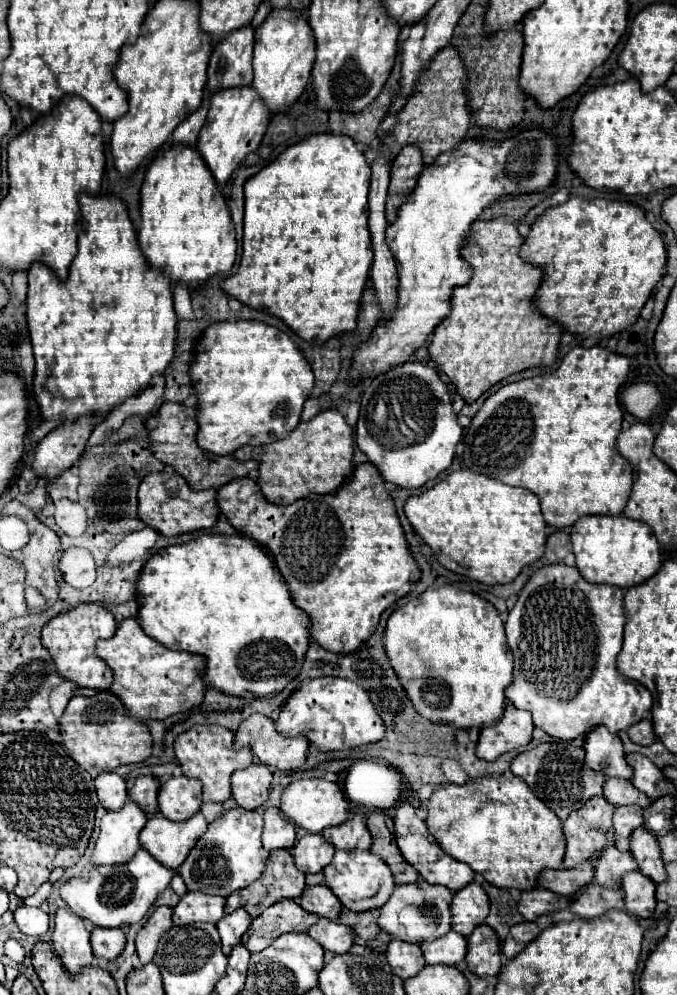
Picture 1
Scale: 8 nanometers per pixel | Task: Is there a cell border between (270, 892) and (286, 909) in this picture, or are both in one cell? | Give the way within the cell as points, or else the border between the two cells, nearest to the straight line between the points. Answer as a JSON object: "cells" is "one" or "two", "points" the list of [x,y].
{"cells":"two","points":[[253,918],[259,917],[266,909],[268,909],[268,907],[271,907],[274,903],[277,903],[282,899],[297,900]]}

